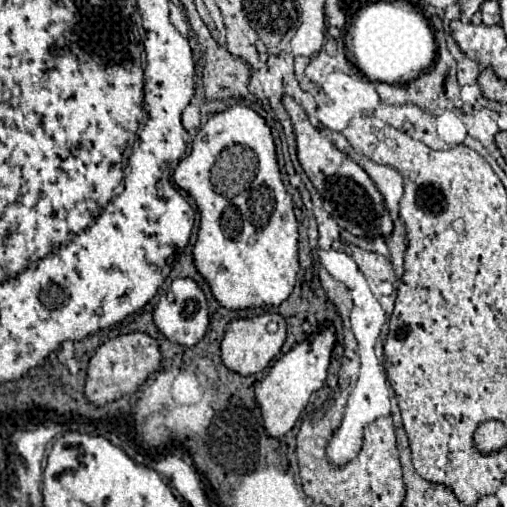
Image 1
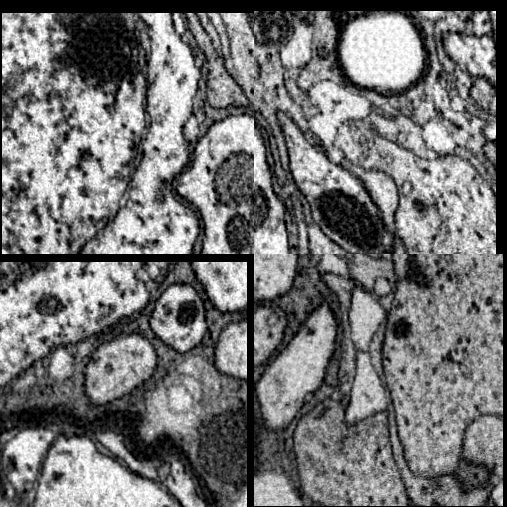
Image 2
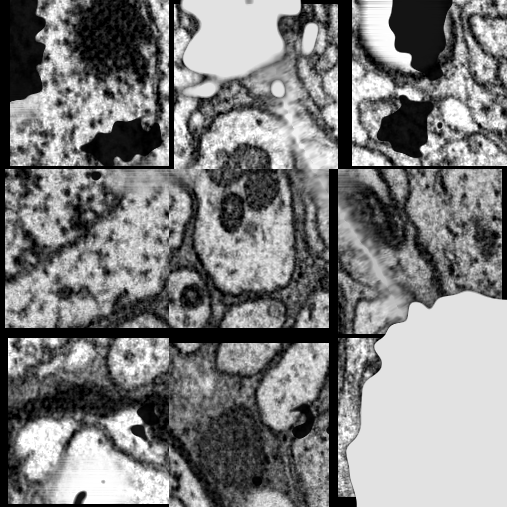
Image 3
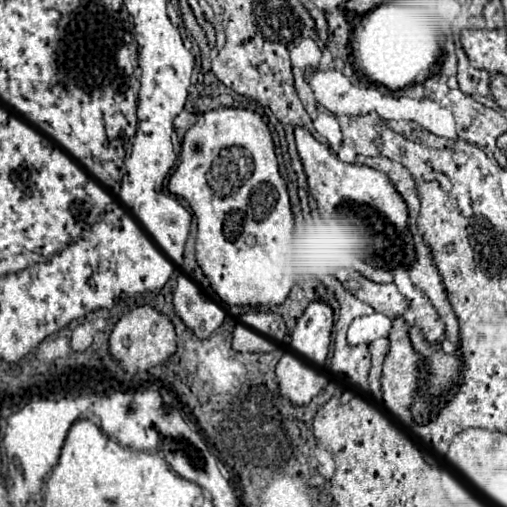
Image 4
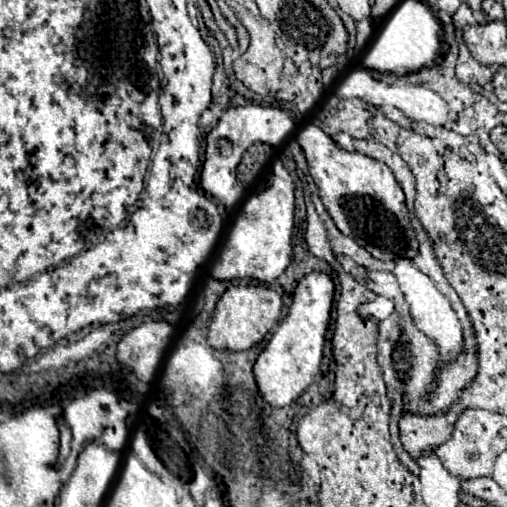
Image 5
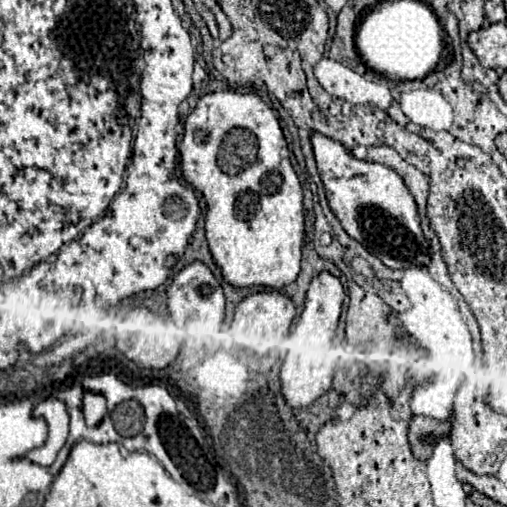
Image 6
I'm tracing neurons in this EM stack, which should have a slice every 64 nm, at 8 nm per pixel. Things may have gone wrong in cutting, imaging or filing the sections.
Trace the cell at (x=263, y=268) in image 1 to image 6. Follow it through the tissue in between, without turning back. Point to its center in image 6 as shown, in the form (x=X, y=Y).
(x=233, y=150)

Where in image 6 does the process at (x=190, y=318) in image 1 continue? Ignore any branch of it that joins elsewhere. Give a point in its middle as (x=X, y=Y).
(x=195, y=299)

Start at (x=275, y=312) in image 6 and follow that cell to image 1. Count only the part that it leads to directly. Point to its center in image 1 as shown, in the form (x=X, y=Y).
(x=252, y=344)

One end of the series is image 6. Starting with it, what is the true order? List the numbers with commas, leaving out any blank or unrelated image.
6, 5, 4, 3, 2, 1

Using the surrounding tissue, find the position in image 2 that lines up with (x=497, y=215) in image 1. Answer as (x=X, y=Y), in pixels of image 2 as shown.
(x=485, y=225)

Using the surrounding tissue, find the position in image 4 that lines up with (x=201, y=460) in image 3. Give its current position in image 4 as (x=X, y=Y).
(x=217, y=441)

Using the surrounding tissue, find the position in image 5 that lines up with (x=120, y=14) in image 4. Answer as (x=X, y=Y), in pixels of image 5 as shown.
(x=140, y=12)

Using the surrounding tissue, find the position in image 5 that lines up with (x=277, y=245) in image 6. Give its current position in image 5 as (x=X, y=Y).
(x=267, y=237)

